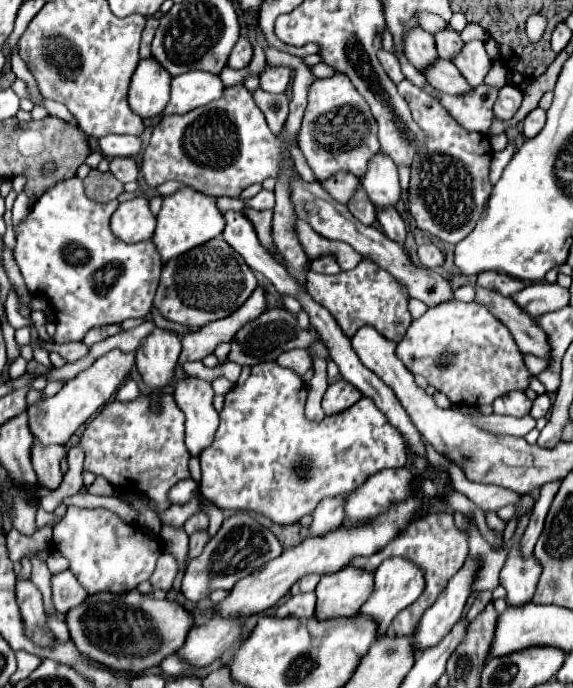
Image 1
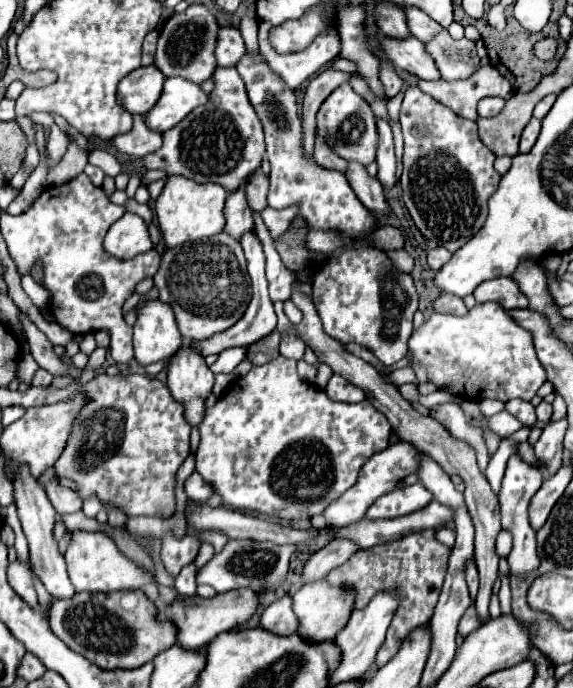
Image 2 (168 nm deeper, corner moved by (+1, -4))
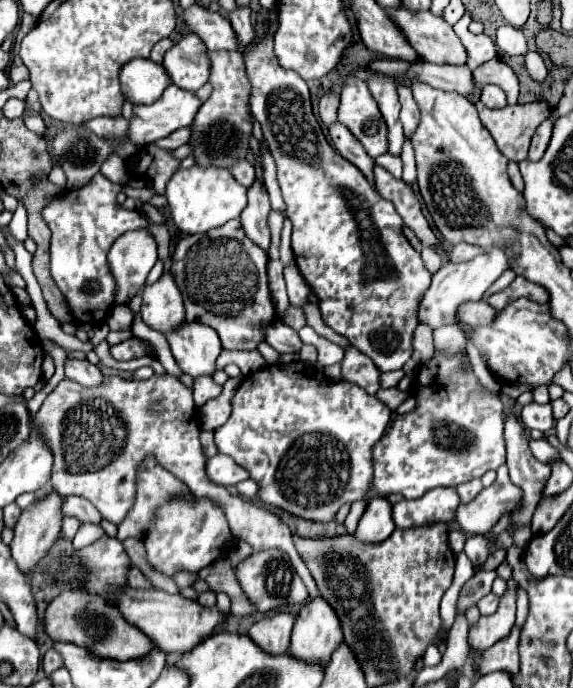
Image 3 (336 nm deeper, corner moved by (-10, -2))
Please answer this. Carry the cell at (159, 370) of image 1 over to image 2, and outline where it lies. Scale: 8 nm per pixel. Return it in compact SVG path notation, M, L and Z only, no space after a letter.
M160 300L142 302L134 324L134 358L140 366L170 360L182 348L174 312Z

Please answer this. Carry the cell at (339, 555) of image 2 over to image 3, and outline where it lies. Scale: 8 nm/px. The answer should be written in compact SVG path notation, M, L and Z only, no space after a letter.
M373 498L357 526L357 540L369 544L387 540L387 536L395 530L391 508L393 506L385 498Z

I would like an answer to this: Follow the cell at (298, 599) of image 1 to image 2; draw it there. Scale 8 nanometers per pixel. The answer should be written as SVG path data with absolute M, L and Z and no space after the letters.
M284 596L280 600L276 600L274 604L270 604L264 612L262 612L262 618L260 618L260 626L274 632L274 634L280 634L280 636L288 636L292 632L298 630L298 618L292 610L292 598L290 596Z

